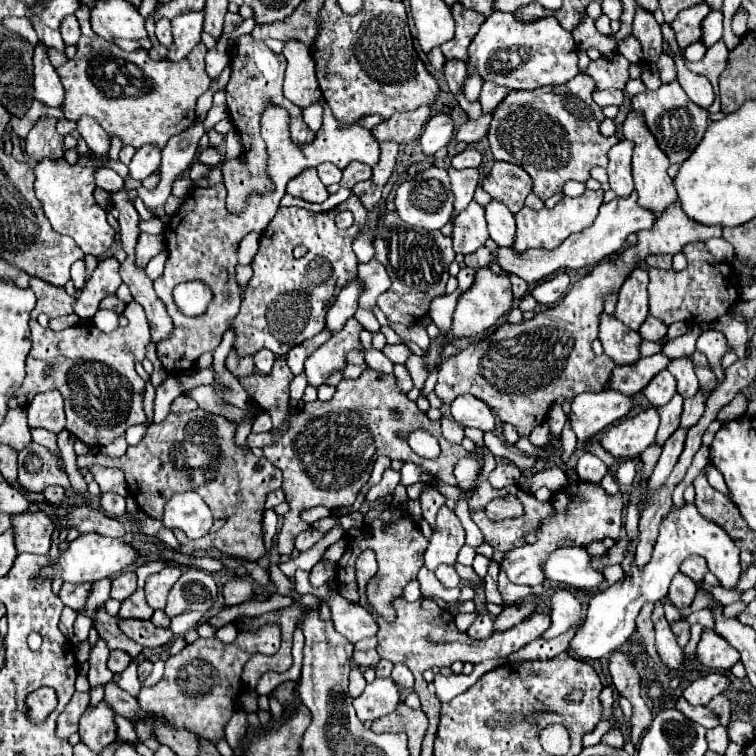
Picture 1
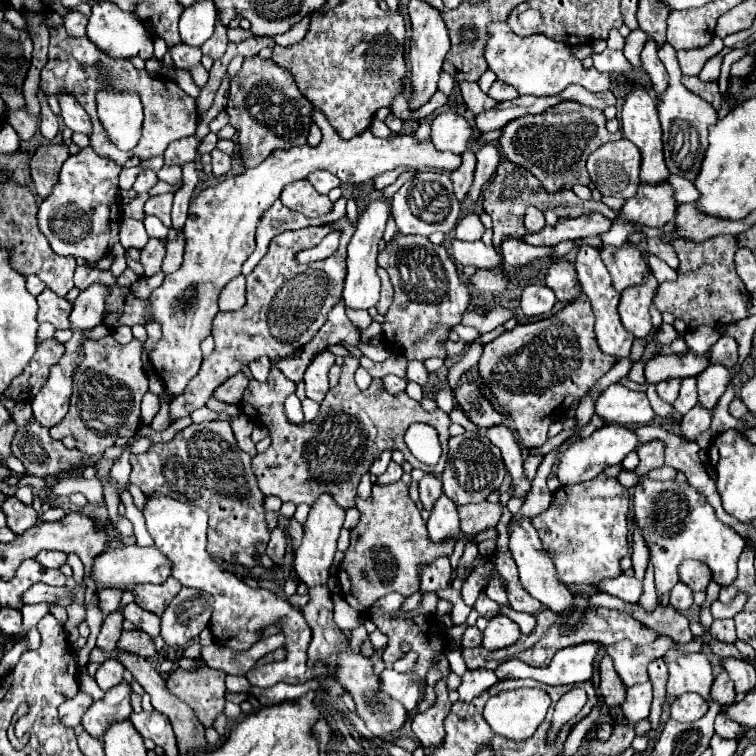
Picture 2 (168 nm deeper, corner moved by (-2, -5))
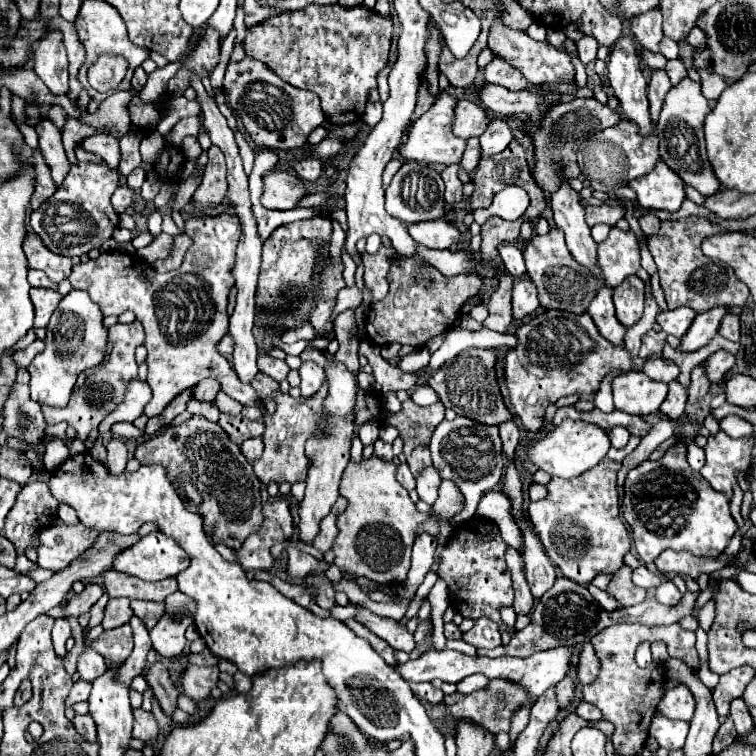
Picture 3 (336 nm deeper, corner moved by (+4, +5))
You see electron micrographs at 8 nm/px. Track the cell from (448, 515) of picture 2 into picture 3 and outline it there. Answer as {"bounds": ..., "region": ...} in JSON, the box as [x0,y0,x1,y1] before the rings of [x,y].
{"bounds":[417,468,441,504],"region":[[[427,468],[423,474],[417,476],[417,494],[423,502],[433,504],[437,500],[437,490],[441,486],[441,478],[435,472],[435,468]]]}

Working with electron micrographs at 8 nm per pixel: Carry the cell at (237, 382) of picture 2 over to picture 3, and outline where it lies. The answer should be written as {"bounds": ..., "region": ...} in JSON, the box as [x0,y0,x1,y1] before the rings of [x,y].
{"bounds":[195,378,221,400],"region":[[[203,378],[195,386],[195,398],[197,400],[215,400],[215,396],[217,396],[219,390],[221,390],[219,380],[215,380],[215,378]]]}

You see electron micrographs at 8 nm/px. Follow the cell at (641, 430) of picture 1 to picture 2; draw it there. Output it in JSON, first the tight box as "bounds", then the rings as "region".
{"bounds":[557,424,637,486],"region":[[[605,424],[603,428],[595,430],[589,438],[581,438],[571,442],[561,454],[559,454],[559,464],[557,464],[557,480],[561,482],[561,486],[569,486],[569,484],[579,484],[585,480],[593,480],[595,476],[599,476],[607,466],[611,464],[621,464],[621,460],[637,448],[637,436],[627,430],[625,426],[617,426],[617,424]]]}

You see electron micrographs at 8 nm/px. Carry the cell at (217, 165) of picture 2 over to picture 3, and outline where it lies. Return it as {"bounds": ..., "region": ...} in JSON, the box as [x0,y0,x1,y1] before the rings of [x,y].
{"bounds":[193,146,227,206],"region":[[[211,146],[207,156],[209,156],[209,162],[207,162],[205,174],[193,194],[193,200],[197,206],[219,204],[227,194],[227,178],[225,178],[227,170],[225,170],[223,152],[219,150],[219,146]]]}

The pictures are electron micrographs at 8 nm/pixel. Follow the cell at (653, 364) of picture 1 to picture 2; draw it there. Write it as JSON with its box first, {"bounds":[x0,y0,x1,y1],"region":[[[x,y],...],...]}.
{"bounds":[645,350,709,384],"region":[[[687,350],[685,354],[671,354],[671,356],[657,356],[651,358],[645,366],[645,382],[657,384],[661,380],[671,378],[685,378],[701,374],[709,364],[709,354],[695,354]]]}

